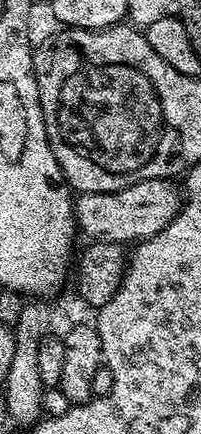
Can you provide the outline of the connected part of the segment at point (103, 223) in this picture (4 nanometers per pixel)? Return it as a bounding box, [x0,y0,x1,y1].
[75,178,182,244]

